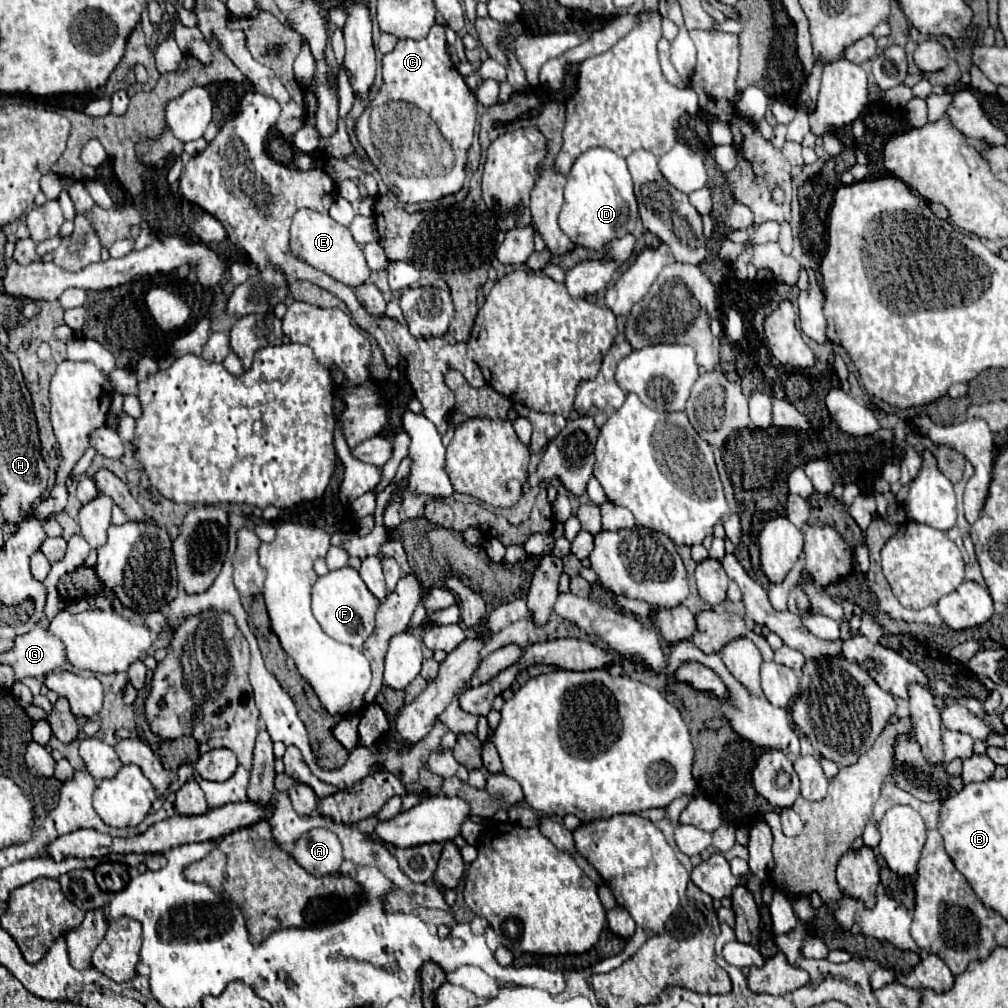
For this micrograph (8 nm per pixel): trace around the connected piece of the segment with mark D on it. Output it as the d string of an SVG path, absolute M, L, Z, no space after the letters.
M594 147L584 151L568 173L564 203L558 215L560 229L574 245L600 251L612 239L632 233L638 221L638 205L632 191L632 179L626 161L610 149Z

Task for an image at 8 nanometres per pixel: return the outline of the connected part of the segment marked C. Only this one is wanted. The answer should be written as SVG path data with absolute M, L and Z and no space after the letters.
M436 23L420 41L400 39L394 51L382 55L382 73L384 81L380 91L354 125L356 139L382 175L382 181L402 203L438 201L440 197L460 191L464 183L466 153L472 145L476 125L476 95L448 57L444 27Z

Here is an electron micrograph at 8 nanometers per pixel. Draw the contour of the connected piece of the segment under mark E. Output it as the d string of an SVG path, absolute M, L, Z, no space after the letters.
M298 209L298 213L292 219L290 245L296 257L302 257L316 269L328 273L336 281L346 283L350 287L358 287L370 277L370 269L364 259L364 253L360 245L354 241L350 229L336 223L328 213L320 213L314 209Z

